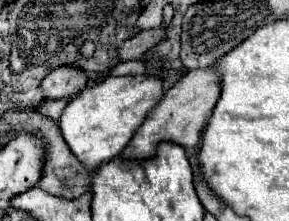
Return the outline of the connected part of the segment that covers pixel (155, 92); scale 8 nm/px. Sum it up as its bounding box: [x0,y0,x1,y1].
[60,76,164,170]

